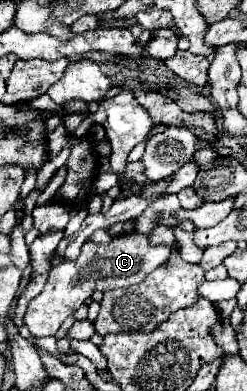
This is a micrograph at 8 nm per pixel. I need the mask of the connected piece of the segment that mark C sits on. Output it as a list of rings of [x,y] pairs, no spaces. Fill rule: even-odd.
[[[130,232],[112,238],[110,244],[94,244],[88,240],[82,246],[76,262],[62,262],[50,270],[44,290],[36,298],[32,298],[26,308],[24,324],[28,326],[32,336],[54,336],[62,322],[70,314],[74,314],[86,302],[86,298],[92,296],[94,290],[104,292],[138,284],[148,272],[164,264],[168,256],[170,256],[168,246],[150,246],[146,242],[146,236],[140,232]]]

